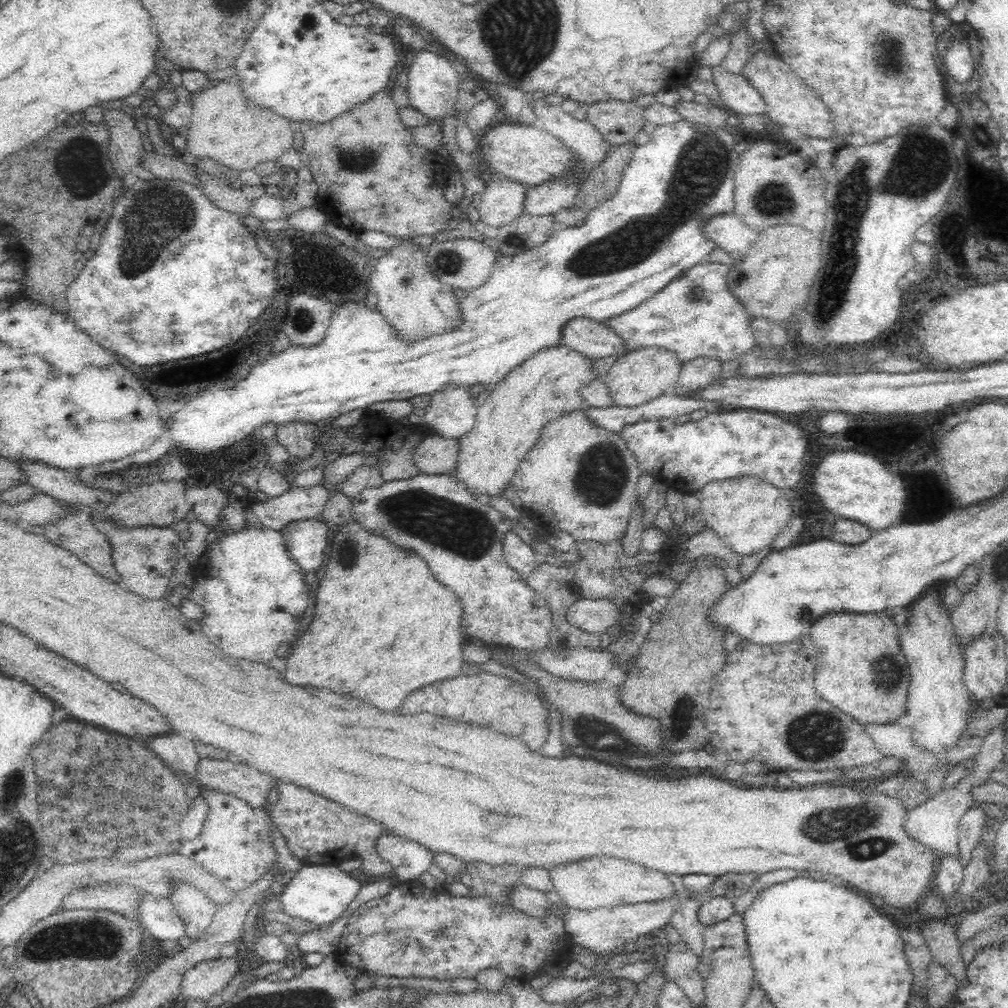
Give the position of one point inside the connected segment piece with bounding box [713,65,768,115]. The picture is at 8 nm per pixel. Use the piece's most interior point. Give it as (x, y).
(738, 95)

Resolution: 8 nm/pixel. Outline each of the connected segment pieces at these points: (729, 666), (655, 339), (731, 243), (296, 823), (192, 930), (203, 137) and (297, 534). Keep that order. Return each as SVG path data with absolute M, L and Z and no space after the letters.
M808 634L790 640L790 644L774 644L774 646L758 646L752 644L751 640L741 640L738 648L728 656L728 662L722 672L718 671L714 676L716 682L712 682L714 688L709 696L710 708L706 710L703 718L709 737L708 748L710 744L714 744L716 748L722 748L728 754L756 754L756 756L730 756L730 760L736 762L758 760L774 768L786 766L788 770L818 770L818 772L839 768L855 776L862 774L870 763L882 760L883 754L866 732L865 725L840 712L830 702L816 698L814 690L816 650L812 648Z
M708 259L698 262L672 278L640 306L600 324L610 328L623 341L628 353L659 347L676 353L682 362L699 357L713 357L722 363L736 360L758 345L752 333L753 319L728 288L730 269L729 265Z
M733 212L730 214L714 214L710 216L700 231L714 246L722 248L735 257L746 257L758 232L750 230Z
M279 780L275 788L279 795L272 807L271 819L286 838L294 859L303 865L336 866L347 859L354 859L366 875L384 874L394 878L392 866L382 861L374 847L385 830L378 822L294 783Z
M178 883L168 899L184 923L185 936L192 944L200 942L212 924L218 906L210 901L200 889L188 883Z
M233 79L213 83L200 90L193 99L187 146L182 155L194 164L212 159L238 174L254 170L255 166L277 164L280 156L292 146L295 127L290 121L248 103L240 83Z
M306 519L285 526L281 533L288 556L305 572L316 571L324 560L326 548L326 522L317 519Z

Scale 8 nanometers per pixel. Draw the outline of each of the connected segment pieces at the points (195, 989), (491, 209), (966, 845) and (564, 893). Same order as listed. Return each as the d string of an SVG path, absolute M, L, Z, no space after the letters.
M243 954L229 959L218 956L192 966L182 976L179 998L183 1002L210 999L213 994L220 992L230 982L236 970L240 970L238 961L242 958Z
M498 177L488 183L477 206L479 221L499 229L523 218L522 204L526 196L525 185L508 178Z
M978 806L970 808L962 817L957 829L959 862L964 868L970 864L972 853L983 832L985 812Z
M592 856L566 866L562 864L550 868L548 872L552 888L558 892L562 902L572 909L581 911L664 900L666 896L674 894L675 889L662 872L646 870L634 866L632 862L622 862L608 856Z

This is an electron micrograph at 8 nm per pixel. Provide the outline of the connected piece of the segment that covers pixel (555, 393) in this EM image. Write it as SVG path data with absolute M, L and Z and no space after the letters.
M560 344L534 354L509 372L494 392L491 392L484 404L478 407L475 424L466 434L459 439L446 438L433 433L423 435L422 442L412 452L414 465L424 474L447 473L456 467L453 473L454 479L464 484L470 494L484 500L488 496L501 495L521 461L537 443L541 430L546 424L550 424L550 421L562 415L583 410L586 407L580 390L588 388L599 376L598 370L594 369L594 362L594 359Z

